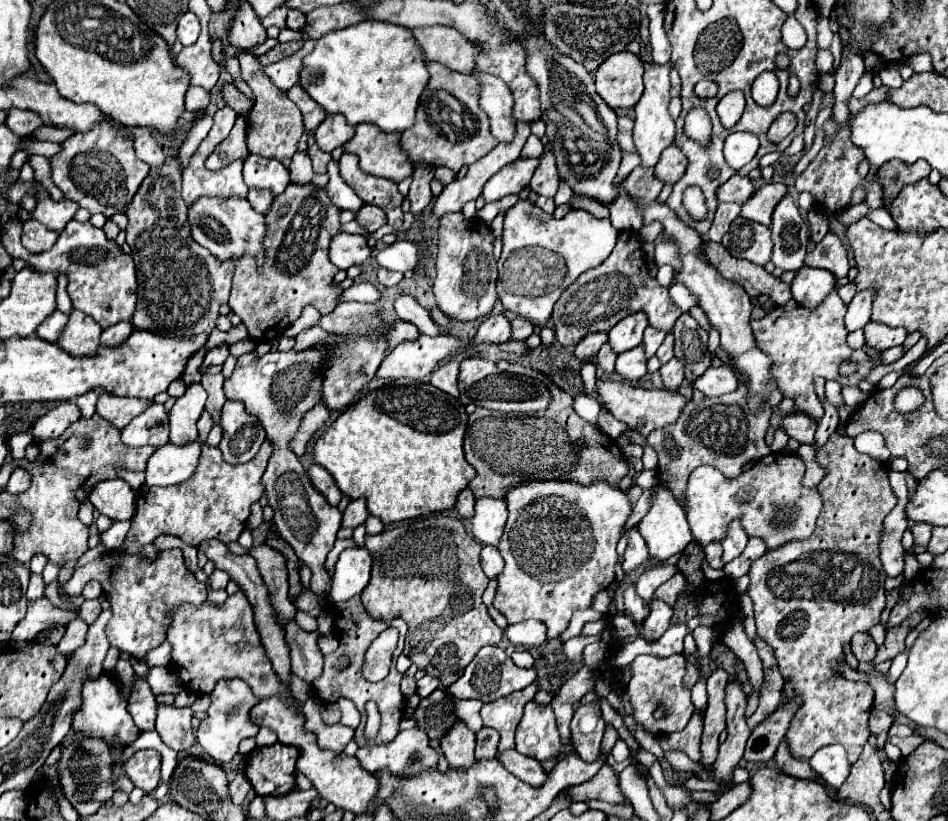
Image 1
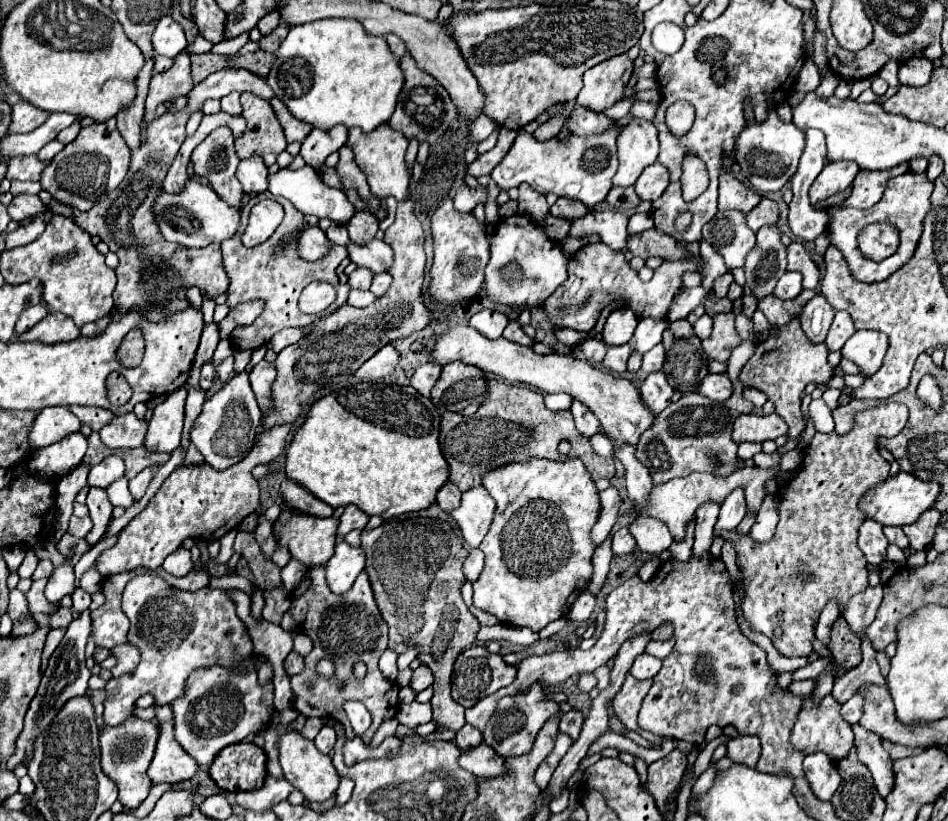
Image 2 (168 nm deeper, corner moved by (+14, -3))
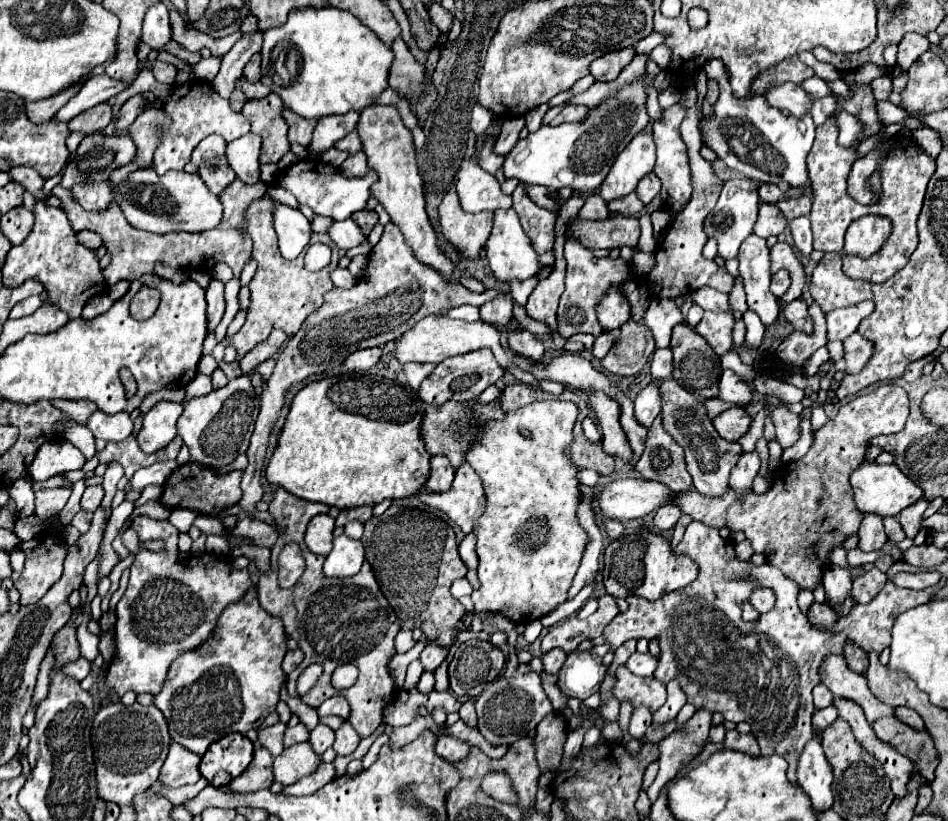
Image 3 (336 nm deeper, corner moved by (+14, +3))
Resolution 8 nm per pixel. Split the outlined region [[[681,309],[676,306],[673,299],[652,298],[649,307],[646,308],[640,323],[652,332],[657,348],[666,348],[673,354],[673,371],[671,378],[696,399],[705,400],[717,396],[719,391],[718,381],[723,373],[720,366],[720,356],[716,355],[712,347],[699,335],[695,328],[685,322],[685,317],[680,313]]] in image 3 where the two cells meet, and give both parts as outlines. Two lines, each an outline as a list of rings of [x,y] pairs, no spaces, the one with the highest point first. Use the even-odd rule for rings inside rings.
[[[652,298],[639,322],[652,332],[657,348],[669,347],[673,327],[685,322],[680,311],[673,299]]]
[[[684,322],[673,327],[669,349],[673,354],[673,371],[671,378],[696,399],[705,400],[717,396],[719,391],[718,381],[723,373],[720,366],[720,356],[716,355],[712,347],[699,335],[695,328]]]

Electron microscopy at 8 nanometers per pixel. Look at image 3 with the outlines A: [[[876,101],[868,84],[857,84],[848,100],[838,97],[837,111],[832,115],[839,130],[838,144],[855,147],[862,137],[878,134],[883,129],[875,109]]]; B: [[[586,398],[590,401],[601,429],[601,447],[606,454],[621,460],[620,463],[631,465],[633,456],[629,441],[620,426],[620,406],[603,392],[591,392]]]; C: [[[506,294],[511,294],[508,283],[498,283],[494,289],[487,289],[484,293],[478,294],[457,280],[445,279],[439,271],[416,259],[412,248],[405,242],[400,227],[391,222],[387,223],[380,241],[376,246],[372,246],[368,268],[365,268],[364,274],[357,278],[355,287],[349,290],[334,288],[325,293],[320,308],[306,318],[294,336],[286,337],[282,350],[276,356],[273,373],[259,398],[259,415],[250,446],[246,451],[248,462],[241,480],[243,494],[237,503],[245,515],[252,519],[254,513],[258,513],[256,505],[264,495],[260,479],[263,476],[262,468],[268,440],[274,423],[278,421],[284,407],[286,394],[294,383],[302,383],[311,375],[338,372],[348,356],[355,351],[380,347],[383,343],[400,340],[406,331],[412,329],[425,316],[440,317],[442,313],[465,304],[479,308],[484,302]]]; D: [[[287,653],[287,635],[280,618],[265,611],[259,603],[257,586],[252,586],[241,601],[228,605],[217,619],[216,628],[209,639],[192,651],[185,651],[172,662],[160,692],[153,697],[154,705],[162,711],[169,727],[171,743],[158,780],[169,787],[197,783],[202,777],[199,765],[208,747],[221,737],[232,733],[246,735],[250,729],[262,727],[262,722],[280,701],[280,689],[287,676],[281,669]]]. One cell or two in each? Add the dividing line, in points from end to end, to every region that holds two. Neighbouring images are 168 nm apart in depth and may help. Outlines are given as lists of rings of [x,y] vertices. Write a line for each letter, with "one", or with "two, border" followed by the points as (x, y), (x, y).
A: two, border (837, 110), (844, 109), (855, 114), (864, 127), (863, 136)
B: one
C: one
D: two, border (172, 741), (186, 748), (200, 756)

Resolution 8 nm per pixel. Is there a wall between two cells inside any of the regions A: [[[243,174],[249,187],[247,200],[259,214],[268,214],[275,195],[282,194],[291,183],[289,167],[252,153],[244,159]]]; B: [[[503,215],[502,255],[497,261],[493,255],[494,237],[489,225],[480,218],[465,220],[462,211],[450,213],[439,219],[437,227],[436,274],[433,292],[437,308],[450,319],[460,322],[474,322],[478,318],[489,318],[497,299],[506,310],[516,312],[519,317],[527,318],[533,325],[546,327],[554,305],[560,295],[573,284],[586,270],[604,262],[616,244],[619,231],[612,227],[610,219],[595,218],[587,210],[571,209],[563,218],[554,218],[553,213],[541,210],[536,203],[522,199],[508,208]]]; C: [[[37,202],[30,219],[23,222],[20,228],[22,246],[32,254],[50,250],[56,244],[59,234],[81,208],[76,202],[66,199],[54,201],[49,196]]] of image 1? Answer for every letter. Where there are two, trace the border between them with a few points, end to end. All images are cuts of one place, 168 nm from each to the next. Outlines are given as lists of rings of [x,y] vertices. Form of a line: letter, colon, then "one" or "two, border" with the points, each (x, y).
A: two, border (249, 188), (265, 188), (274, 195)
B: two, border (497, 261), (496, 295), (498, 298)
C: two, border (31, 217), (36, 218), (58, 235)

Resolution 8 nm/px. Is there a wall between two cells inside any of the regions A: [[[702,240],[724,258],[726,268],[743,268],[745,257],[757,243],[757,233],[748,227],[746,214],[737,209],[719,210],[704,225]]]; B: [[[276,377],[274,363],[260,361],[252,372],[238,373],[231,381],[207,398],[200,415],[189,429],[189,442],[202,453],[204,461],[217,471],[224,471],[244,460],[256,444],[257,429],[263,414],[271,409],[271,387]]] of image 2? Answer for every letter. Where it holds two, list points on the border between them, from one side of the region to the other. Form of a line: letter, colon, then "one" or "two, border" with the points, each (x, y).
A: one
B: two, border (249, 375), (248, 380), (251, 389), (263, 413)

